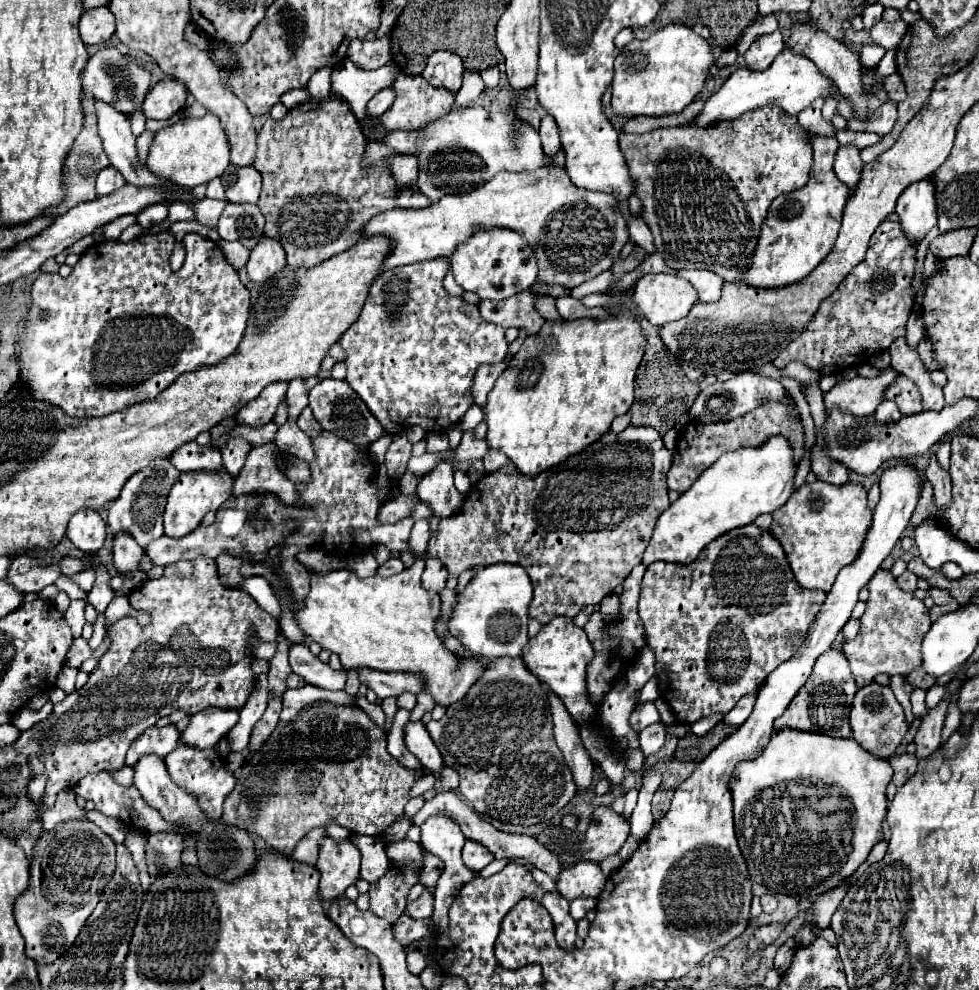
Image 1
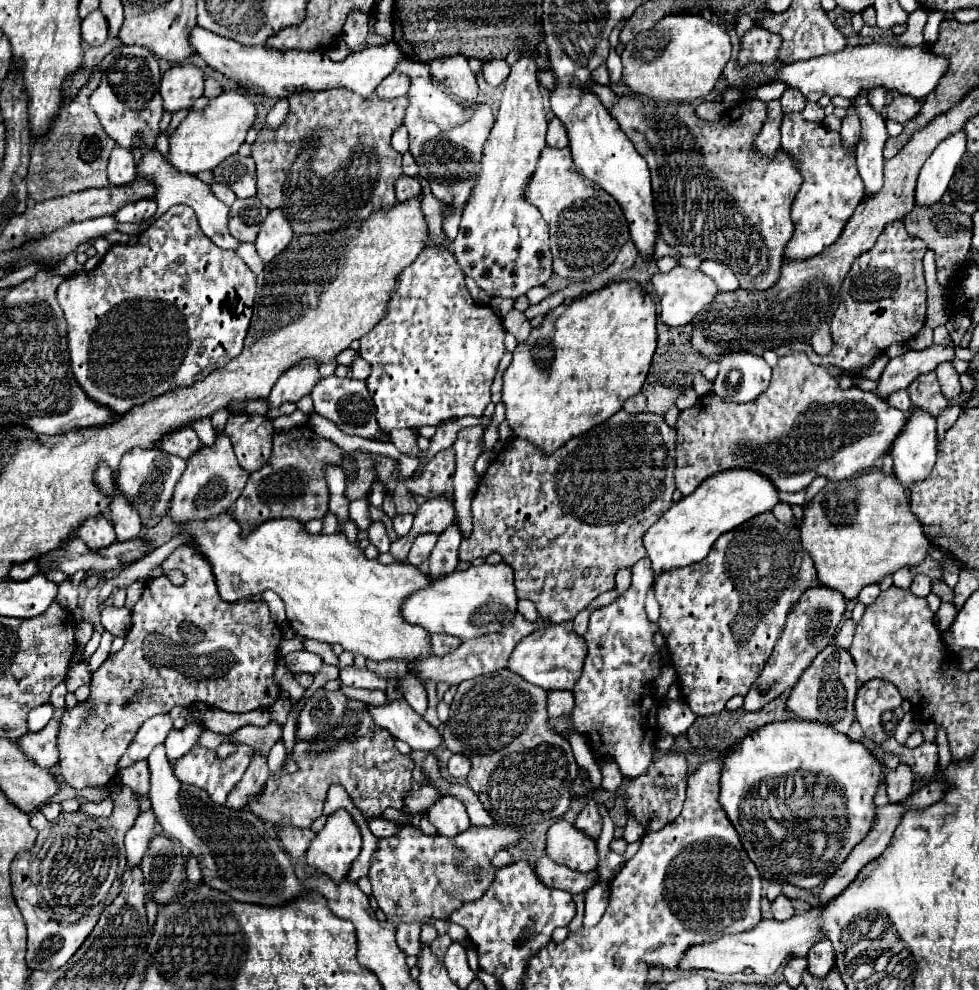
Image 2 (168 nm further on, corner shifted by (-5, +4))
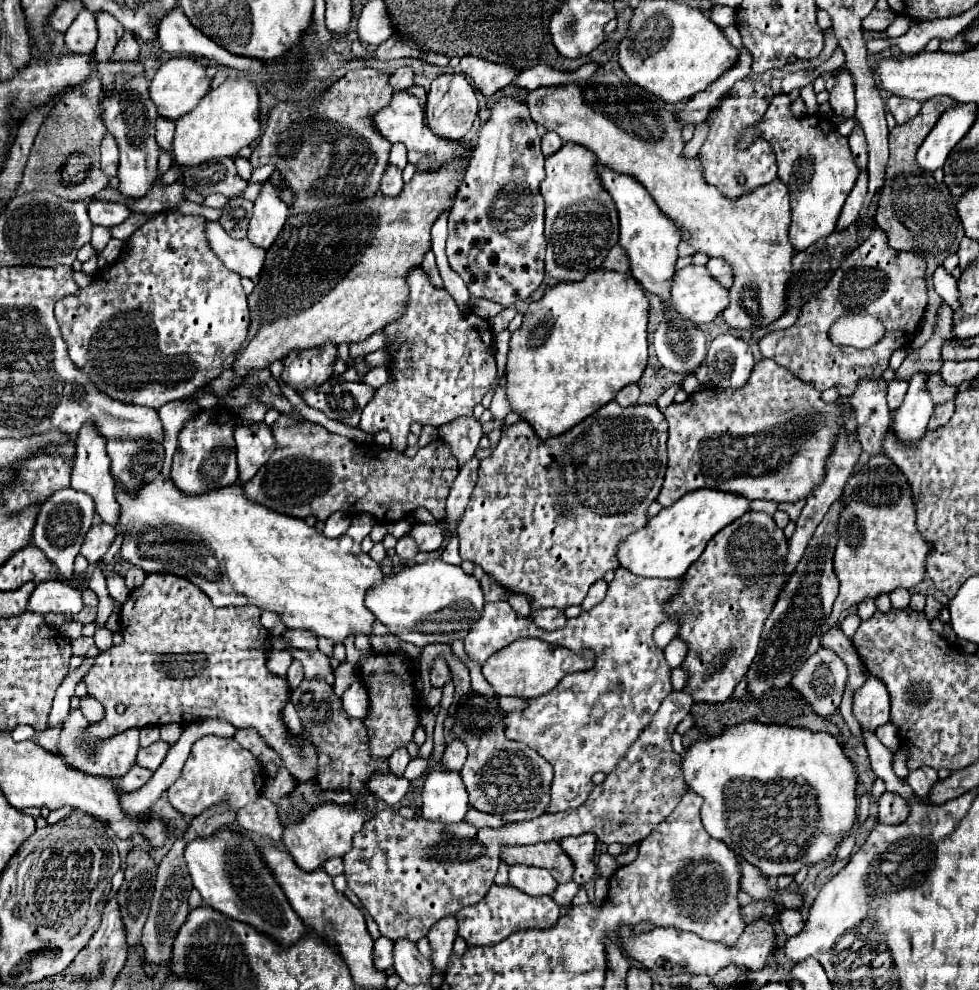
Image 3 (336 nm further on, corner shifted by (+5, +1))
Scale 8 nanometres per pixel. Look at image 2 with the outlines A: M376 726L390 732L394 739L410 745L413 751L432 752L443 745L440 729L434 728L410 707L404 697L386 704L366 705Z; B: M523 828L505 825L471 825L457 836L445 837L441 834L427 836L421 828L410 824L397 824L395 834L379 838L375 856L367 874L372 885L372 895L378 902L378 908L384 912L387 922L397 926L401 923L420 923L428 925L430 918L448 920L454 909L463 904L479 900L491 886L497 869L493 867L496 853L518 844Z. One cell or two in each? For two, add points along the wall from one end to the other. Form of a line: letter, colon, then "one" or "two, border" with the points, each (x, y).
A: one
B: one

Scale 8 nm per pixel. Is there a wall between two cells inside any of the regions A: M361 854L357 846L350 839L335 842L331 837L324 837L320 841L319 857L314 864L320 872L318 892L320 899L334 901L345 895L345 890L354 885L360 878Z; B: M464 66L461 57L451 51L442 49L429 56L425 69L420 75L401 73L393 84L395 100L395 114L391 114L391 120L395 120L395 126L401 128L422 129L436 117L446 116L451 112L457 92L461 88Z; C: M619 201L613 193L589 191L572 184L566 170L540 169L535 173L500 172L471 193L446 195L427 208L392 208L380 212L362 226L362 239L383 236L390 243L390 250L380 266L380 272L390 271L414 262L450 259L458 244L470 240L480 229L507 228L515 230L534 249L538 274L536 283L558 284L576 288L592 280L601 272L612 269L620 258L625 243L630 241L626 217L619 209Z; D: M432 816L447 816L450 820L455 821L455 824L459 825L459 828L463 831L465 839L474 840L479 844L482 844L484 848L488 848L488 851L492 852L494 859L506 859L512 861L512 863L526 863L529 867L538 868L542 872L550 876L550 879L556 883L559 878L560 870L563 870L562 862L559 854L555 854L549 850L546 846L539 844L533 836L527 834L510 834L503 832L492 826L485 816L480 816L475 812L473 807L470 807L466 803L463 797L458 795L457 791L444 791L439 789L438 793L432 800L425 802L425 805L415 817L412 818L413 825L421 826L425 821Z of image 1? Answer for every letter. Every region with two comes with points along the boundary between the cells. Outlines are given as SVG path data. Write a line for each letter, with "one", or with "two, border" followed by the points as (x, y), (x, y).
A: one
B: two, border (420, 74), (428, 83), (446, 87), (456, 92)
C: one
D: one

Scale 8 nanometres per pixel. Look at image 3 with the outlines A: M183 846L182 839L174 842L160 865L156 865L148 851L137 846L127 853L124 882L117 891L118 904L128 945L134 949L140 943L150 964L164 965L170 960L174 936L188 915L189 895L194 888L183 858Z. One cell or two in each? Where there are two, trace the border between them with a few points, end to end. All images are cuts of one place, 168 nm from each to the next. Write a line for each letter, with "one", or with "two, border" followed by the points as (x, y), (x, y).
A: two, border (158, 865), (150, 906), (139, 942)

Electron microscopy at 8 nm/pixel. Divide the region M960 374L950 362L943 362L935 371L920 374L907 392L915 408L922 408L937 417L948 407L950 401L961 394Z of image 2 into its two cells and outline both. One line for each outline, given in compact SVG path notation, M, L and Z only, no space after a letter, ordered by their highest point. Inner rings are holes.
M950 362L939 364L935 369L935 374L947 400L952 401L961 394L960 374Z
M935 371L920 374L908 386L907 392L909 392L913 407L922 408L934 417L939 416L950 404L942 393Z

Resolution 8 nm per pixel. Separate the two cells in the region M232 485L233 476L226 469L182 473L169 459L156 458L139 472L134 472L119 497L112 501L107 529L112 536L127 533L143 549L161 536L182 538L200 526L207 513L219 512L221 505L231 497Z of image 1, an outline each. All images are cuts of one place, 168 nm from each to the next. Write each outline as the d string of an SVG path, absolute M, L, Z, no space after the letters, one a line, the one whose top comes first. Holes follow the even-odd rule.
M156 458L145 468L139 469L139 472L134 472L124 484L119 497L110 504L111 507L106 522L109 534L114 536L125 532L132 536L132 540L135 540L135 543L143 549L147 549L152 541L164 536L163 513L167 495L181 473L171 464L169 459L165 458Z
M226 469L221 472L184 472L167 495L164 518L164 536L182 538L201 525L203 517L211 511L219 512L220 507L231 497L233 476Z

